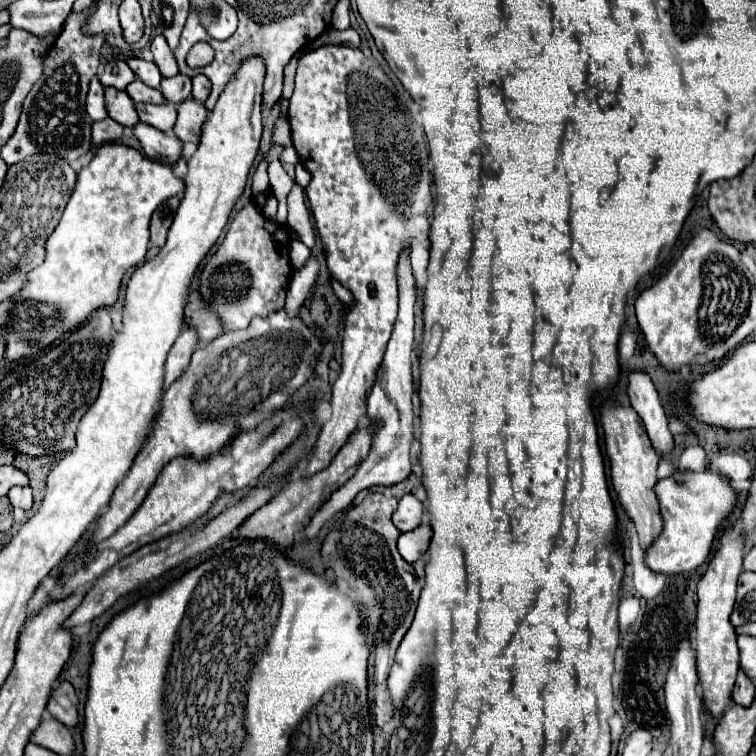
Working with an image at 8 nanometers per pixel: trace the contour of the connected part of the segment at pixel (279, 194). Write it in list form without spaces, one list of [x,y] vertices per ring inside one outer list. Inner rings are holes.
[[[273,160],[269,162],[269,182],[271,182],[271,190],[279,202],[279,208],[277,208],[277,224],[285,224],[287,222],[287,194],[291,190],[291,186],[295,184],[287,172],[283,170],[281,162],[279,160]]]

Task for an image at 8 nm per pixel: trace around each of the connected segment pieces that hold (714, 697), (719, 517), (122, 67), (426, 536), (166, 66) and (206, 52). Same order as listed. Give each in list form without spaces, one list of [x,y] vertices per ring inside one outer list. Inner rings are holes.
[[[727,526],[723,528],[723,536],[719,536],[719,540],[715,542],[715,554],[705,570],[705,574],[701,576],[699,584],[697,584],[697,620],[695,620],[695,652],[697,652],[697,672],[699,672],[699,680],[701,680],[701,690],[703,690],[703,700],[709,708],[709,712],[719,718],[721,712],[727,708],[727,704],[731,702],[731,690],[739,672],[739,650],[735,644],[735,628],[729,622],[729,616],[733,612],[733,604],[735,604],[735,590],[737,590],[737,576],[743,572],[741,564],[743,564],[743,556],[745,556],[745,538],[743,534],[735,534],[735,526]]]
[[[675,472],[673,476],[659,480],[655,486],[655,494],[659,500],[659,510],[663,518],[663,530],[653,540],[653,544],[643,552],[643,562],[653,572],[659,574],[683,574],[699,568],[709,552],[717,534],[733,512],[737,494],[735,490],[721,478],[721,474],[713,472]]]
[[[111,60],[111,62],[105,64],[105,72],[101,74],[99,80],[101,80],[103,86],[113,86],[117,90],[125,90],[125,86],[135,80],[135,74],[127,66],[127,62],[123,62],[123,60]]]
[[[421,524],[421,526],[417,526],[415,530],[411,530],[411,532],[407,532],[407,534],[401,534],[401,536],[399,536],[399,554],[401,554],[409,564],[413,564],[413,562],[419,560],[419,556],[429,548],[431,536],[433,536],[433,530],[431,530],[431,526],[427,526],[427,524]]]
[[[159,34],[153,38],[151,42],[151,52],[155,56],[155,64],[159,66],[159,72],[165,76],[165,78],[171,78],[175,74],[179,74],[179,68],[177,68],[177,60],[171,52],[171,48],[167,46],[167,40]]]
[[[197,42],[189,54],[187,54],[187,64],[191,68],[197,68],[197,66],[207,66],[213,62],[213,48],[207,44],[207,42]]]

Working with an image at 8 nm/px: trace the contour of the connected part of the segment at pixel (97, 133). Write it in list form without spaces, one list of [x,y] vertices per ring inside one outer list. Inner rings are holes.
[[[105,118],[105,120],[99,120],[99,122],[93,122],[93,128],[91,128],[91,140],[93,144],[101,146],[105,142],[115,142],[119,140],[123,134],[123,126],[117,124],[115,120],[111,118]]]

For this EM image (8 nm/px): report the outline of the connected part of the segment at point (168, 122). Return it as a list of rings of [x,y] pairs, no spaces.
[[[135,104],[135,110],[139,114],[139,120],[155,126],[157,130],[171,132],[173,124],[177,120],[177,110],[173,104]]]

